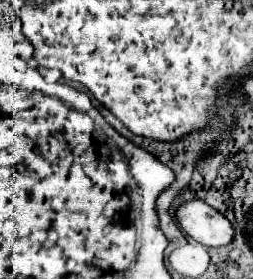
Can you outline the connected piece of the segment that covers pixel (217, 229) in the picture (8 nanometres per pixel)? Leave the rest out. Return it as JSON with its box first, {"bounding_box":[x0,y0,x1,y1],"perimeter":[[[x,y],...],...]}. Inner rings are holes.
{"bounding_box":[177,201,233,247],"perimeter":[[[189,201],[181,205],[177,219],[181,229],[201,245],[221,247],[233,241],[233,225],[227,221],[227,217],[203,201]]]}

